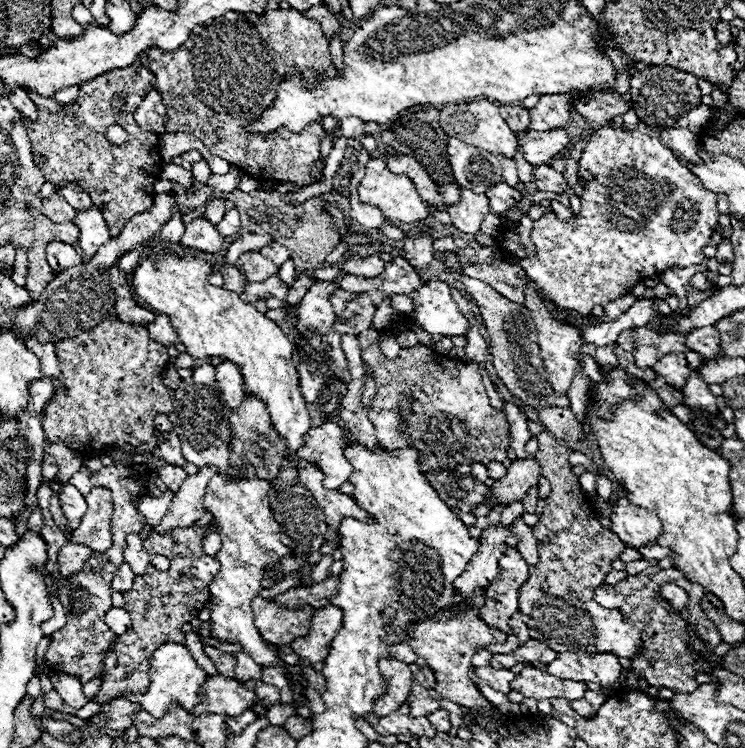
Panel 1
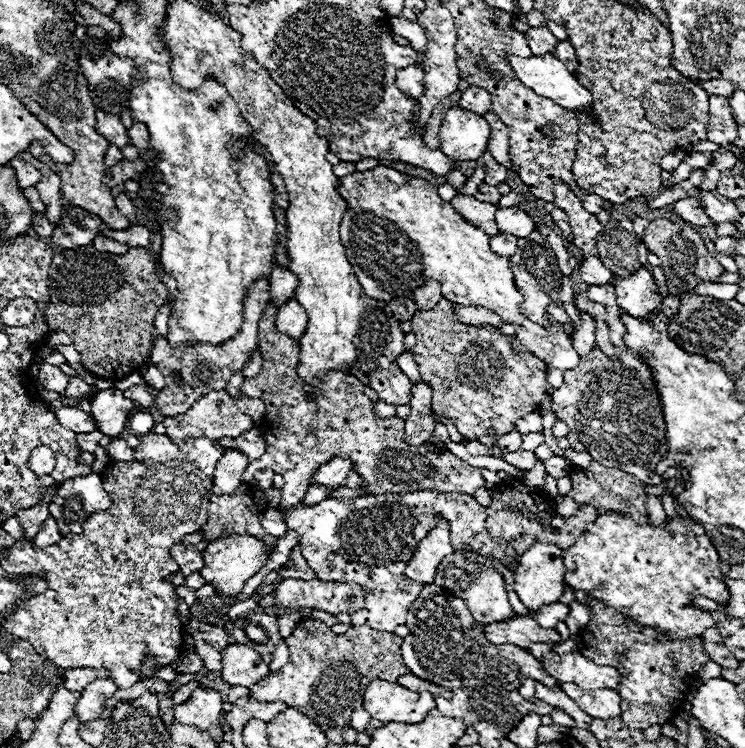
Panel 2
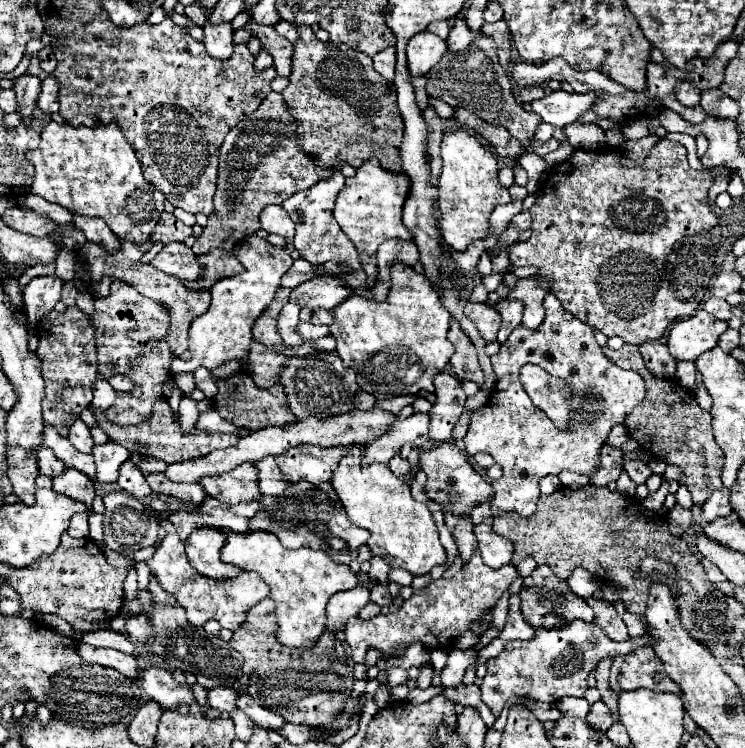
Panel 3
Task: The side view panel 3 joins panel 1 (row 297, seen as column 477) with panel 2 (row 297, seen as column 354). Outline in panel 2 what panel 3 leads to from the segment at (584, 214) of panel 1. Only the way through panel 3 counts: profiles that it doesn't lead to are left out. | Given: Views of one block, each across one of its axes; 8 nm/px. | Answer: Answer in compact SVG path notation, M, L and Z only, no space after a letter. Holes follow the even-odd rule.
M638 268L630 276L616 278L616 298L618 306L636 318L662 304L662 294L656 286L656 280L646 268Z

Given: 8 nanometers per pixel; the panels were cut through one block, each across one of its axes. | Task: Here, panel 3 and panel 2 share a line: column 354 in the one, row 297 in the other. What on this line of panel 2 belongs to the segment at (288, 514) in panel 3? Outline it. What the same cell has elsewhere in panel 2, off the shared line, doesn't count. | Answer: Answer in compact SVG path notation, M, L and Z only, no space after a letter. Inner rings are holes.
M536 228L530 234L530 238L524 238L524 244L520 244L516 248L516 254L510 258L510 266L512 266L514 278L516 278L516 288L526 298L524 304L520 306L520 312L528 320L546 326L548 320L550 320L550 314L546 312L548 304L550 302L560 302L558 300L558 290L560 290L560 284L562 284L562 272L558 268L554 252L550 248L546 248L542 242L544 242L544 238L542 238L540 230Z

